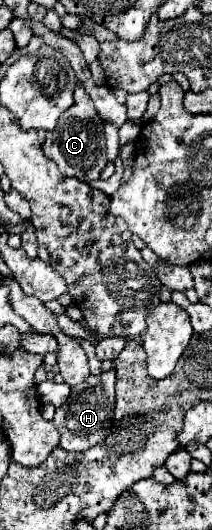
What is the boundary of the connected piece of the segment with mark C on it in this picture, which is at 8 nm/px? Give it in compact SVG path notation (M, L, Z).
M77 82L73 106L61 114L57 128L47 132L43 152L45 152L47 158L51 158L59 166L63 176L77 176L83 182L93 182L101 176L101 172L107 164L103 120L99 118L95 106L93 106L93 100L89 98L89 94L85 92L81 82Z

